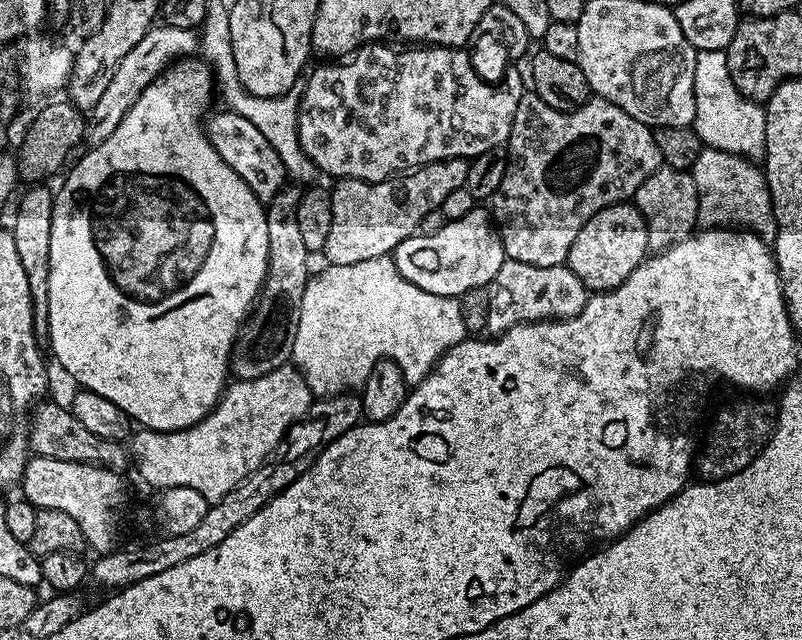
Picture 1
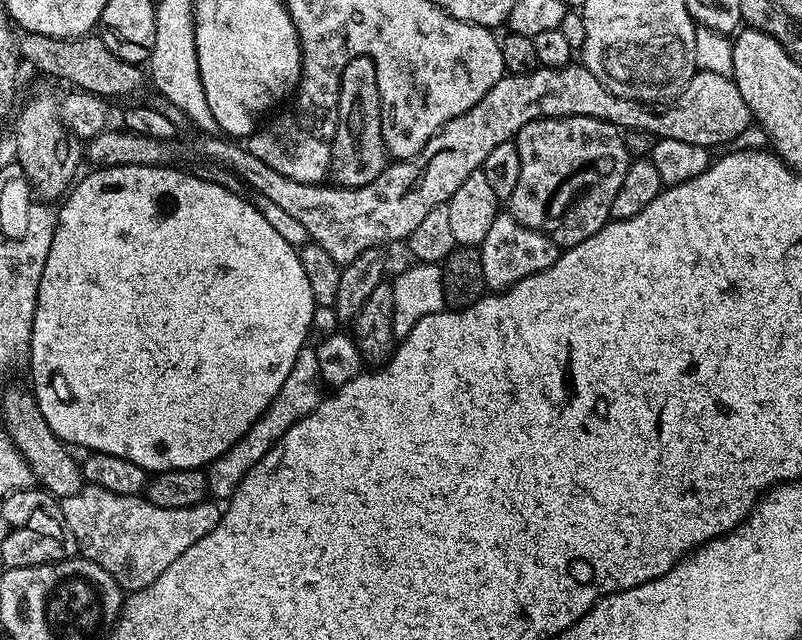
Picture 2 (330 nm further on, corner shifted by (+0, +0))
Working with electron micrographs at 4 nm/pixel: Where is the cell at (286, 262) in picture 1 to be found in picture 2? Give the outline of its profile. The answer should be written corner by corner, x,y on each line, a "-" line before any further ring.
355,56
350,58
350,62
346,62
340,75
336,105
338,122
332,139
331,179
341,188
366,186
374,182
374,178
378,178
378,174
382,174
390,163
382,134
382,110
376,67
369,56

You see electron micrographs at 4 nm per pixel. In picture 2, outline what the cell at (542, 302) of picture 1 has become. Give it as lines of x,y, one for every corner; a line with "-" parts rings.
497,214
486,238
479,244
485,285
503,290
521,284
522,278
539,276
542,270
554,268
561,249
544,233
528,228
511,214

